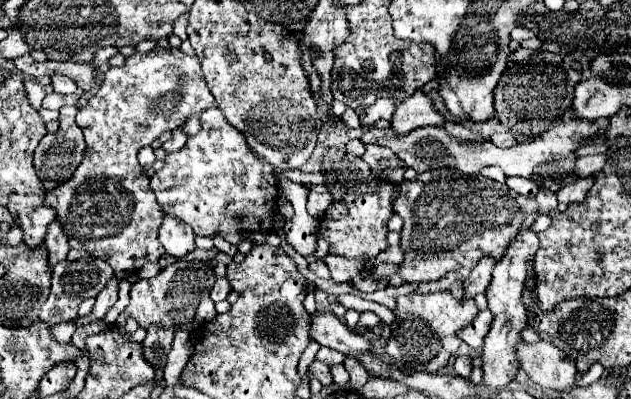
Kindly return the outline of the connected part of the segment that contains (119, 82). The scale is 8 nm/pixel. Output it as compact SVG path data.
M156 45L146 55L134 53L122 67L110 67L96 95L92 95L86 107L76 115L76 123L84 131L86 139L84 159L74 175L56 189L50 189L44 199L46 205L56 209L56 217L62 221L70 247L84 249L94 257L108 261L118 279L124 279L128 273L136 273L144 263L158 263L164 253L164 247L158 241L158 227L164 213L150 189L148 175L138 163L138 151L152 145L152 141L156 141L162 133L182 127L188 117L200 115L210 107L216 107L216 101L204 81L198 57L190 57L178 47Z

